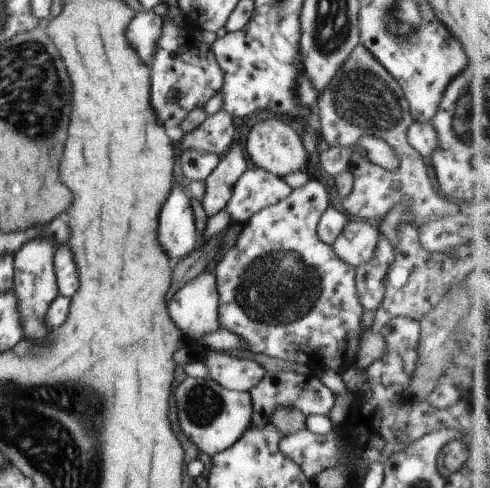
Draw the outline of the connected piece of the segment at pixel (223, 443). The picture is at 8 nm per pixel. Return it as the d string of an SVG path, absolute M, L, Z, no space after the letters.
M185 377L181 385L173 393L175 397L175 409L177 409L177 421L181 425L181 431L185 433L191 443L207 453L217 455L221 451L235 445L241 435L252 426L254 403L251 403L250 392L238 392L225 389L211 378L205 379Z

